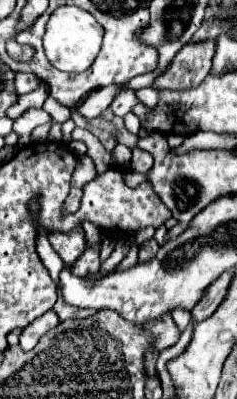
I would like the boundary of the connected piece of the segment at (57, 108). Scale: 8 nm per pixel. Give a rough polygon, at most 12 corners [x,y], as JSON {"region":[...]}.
{"region":[[47,98],[45,106],[53,122],[69,120],[71,110],[55,98]]}

